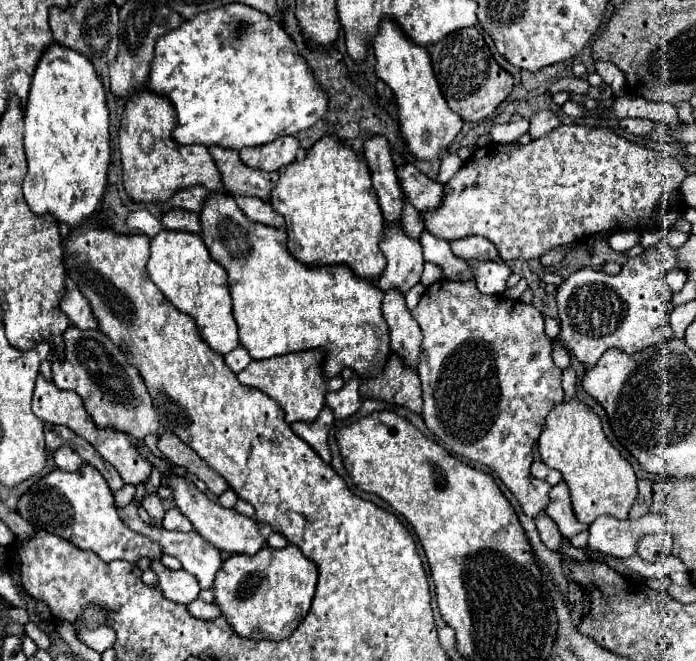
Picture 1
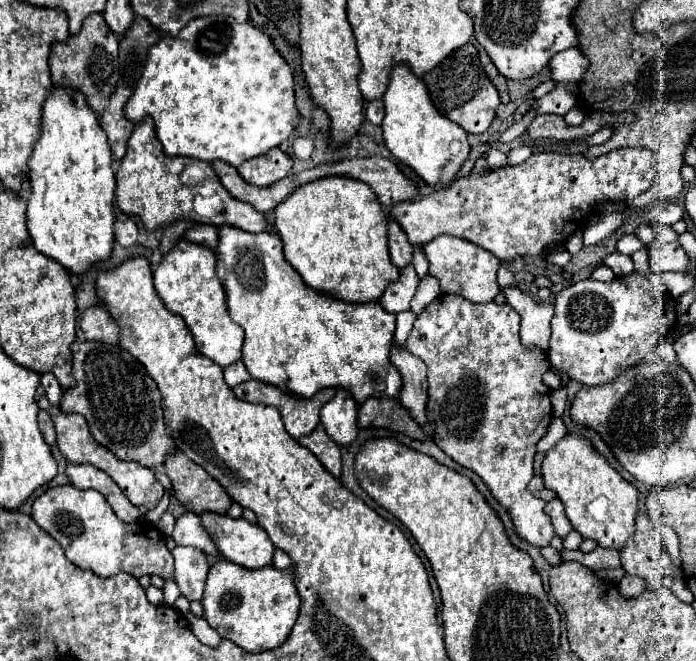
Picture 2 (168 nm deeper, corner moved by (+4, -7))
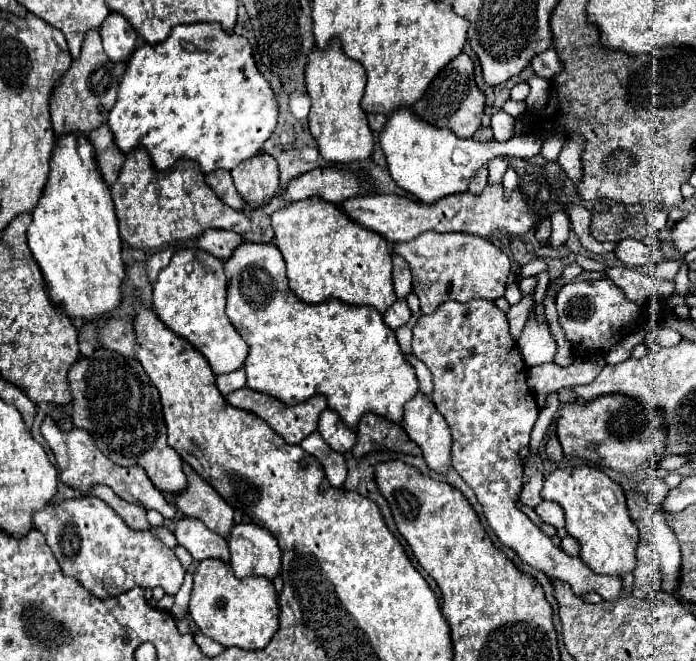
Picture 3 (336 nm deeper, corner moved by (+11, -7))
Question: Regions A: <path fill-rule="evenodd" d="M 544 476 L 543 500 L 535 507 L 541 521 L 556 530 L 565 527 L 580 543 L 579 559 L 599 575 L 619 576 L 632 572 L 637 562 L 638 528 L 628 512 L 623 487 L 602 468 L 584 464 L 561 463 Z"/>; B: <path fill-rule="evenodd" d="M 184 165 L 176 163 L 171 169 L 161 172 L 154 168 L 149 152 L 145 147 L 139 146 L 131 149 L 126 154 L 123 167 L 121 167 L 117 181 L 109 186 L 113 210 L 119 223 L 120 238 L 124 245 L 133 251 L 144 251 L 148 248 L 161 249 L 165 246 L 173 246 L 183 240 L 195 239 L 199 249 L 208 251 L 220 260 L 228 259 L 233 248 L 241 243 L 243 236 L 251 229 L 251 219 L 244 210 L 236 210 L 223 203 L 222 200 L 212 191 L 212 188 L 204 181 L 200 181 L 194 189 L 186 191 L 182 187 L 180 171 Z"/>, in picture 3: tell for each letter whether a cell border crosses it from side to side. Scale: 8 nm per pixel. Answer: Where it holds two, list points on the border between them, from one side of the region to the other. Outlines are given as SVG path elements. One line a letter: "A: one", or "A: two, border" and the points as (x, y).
A: two, border (543, 500), (553, 500), (562, 509), (565, 526)
B: two, border (242, 236), (225, 228), (210, 227), (205, 229), (195, 239)

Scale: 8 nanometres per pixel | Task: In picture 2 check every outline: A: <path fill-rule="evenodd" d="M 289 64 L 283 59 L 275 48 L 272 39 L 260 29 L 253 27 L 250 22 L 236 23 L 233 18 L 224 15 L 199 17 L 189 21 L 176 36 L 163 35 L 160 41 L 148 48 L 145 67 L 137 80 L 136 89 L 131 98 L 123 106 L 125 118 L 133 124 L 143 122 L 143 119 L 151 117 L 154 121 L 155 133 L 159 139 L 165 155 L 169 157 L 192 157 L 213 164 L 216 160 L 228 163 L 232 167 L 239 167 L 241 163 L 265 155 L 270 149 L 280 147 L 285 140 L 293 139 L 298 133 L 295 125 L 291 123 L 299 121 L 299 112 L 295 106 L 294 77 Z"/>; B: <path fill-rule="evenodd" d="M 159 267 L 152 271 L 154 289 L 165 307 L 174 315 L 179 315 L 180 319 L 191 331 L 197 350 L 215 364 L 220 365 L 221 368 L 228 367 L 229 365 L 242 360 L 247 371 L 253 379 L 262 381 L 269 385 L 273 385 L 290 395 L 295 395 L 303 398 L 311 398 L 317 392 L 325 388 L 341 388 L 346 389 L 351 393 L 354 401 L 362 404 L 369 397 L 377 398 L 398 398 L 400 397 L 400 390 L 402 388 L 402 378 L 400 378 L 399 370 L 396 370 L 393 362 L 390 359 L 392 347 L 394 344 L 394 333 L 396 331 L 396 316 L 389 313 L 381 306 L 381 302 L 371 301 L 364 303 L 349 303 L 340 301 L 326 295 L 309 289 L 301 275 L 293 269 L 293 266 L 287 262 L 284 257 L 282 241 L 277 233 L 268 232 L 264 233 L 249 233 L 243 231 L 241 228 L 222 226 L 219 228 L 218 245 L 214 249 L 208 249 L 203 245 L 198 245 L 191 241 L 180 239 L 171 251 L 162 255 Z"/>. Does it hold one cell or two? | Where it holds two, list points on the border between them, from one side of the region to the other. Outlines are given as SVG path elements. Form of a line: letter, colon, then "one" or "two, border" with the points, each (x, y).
A: one
B: two, border (214, 249), (216, 275), (224, 289), (227, 312), (243, 332), (242, 359)

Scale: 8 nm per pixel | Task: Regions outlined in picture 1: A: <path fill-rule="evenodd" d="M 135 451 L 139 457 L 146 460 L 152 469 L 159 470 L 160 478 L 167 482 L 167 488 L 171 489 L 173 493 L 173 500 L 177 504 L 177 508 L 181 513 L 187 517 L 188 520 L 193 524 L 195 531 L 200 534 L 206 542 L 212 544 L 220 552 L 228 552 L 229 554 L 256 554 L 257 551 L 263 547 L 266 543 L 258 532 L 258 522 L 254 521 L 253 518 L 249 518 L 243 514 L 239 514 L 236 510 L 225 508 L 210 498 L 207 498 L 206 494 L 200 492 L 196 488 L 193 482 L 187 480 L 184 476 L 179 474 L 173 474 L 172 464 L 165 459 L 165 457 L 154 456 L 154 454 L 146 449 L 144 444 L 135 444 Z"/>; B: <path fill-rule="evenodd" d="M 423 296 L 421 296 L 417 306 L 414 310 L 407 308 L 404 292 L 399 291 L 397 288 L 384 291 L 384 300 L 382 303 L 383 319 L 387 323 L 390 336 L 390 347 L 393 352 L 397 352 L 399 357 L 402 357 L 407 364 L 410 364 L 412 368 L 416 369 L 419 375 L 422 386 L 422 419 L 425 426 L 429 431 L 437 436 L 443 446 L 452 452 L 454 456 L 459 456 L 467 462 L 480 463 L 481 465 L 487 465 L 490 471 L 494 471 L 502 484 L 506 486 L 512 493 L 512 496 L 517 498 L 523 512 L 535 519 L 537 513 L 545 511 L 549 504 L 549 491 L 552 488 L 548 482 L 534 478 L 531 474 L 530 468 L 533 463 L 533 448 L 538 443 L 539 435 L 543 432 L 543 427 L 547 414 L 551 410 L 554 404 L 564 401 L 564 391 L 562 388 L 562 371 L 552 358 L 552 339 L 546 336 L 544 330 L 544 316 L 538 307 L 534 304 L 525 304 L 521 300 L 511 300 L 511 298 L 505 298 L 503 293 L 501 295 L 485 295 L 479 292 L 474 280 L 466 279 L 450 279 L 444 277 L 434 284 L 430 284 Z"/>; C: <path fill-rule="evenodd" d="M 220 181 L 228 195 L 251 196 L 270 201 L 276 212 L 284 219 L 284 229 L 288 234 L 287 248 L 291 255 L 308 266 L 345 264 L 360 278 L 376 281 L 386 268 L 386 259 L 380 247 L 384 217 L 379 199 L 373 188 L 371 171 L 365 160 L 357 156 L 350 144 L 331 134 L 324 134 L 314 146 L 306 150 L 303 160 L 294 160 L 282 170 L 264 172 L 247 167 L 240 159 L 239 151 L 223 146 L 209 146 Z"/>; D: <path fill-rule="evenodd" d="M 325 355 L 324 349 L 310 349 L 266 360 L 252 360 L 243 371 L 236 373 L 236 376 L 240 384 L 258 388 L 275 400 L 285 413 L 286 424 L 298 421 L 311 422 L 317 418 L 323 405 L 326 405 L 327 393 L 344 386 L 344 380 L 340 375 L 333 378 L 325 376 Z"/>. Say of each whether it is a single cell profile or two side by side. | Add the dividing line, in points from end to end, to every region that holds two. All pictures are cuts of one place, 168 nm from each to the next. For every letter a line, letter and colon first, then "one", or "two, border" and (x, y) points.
A: one
B: two, border (412, 311), (410, 314), (418, 325), (421, 335), (420, 356), (416, 363), (416, 368)
C: two, border (278, 171), (277, 181), (270, 190), (269, 199)
D: one

